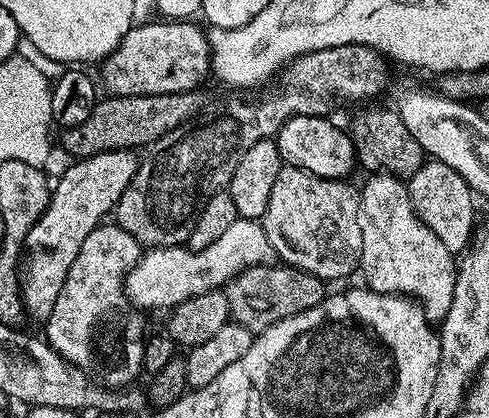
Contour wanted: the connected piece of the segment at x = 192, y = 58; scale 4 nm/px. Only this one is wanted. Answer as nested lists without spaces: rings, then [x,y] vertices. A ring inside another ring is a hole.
[[[141,23],[129,28],[119,45],[100,64],[100,82],[109,95],[163,95],[196,91],[211,75],[206,32],[193,23]]]

